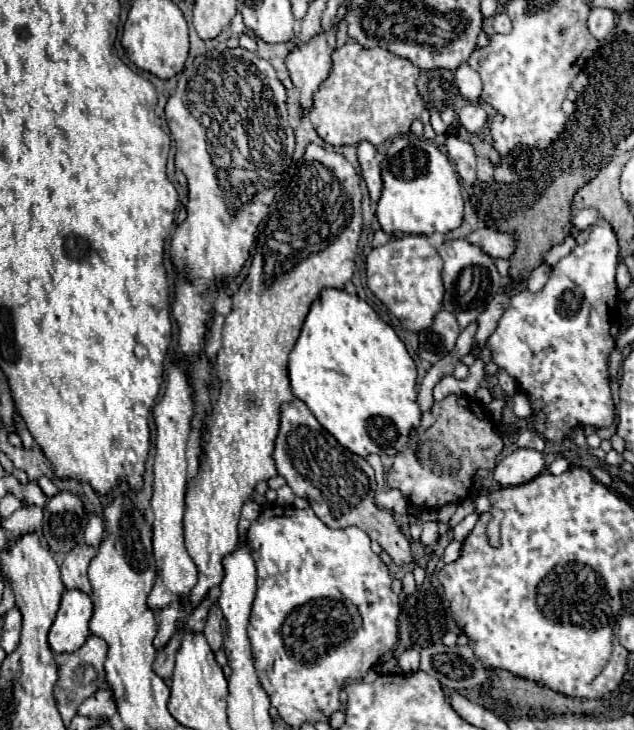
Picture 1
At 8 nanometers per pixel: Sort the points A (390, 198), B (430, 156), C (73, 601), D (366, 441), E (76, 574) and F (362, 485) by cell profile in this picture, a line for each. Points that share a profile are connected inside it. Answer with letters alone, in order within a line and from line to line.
A B
C
D
E
F

